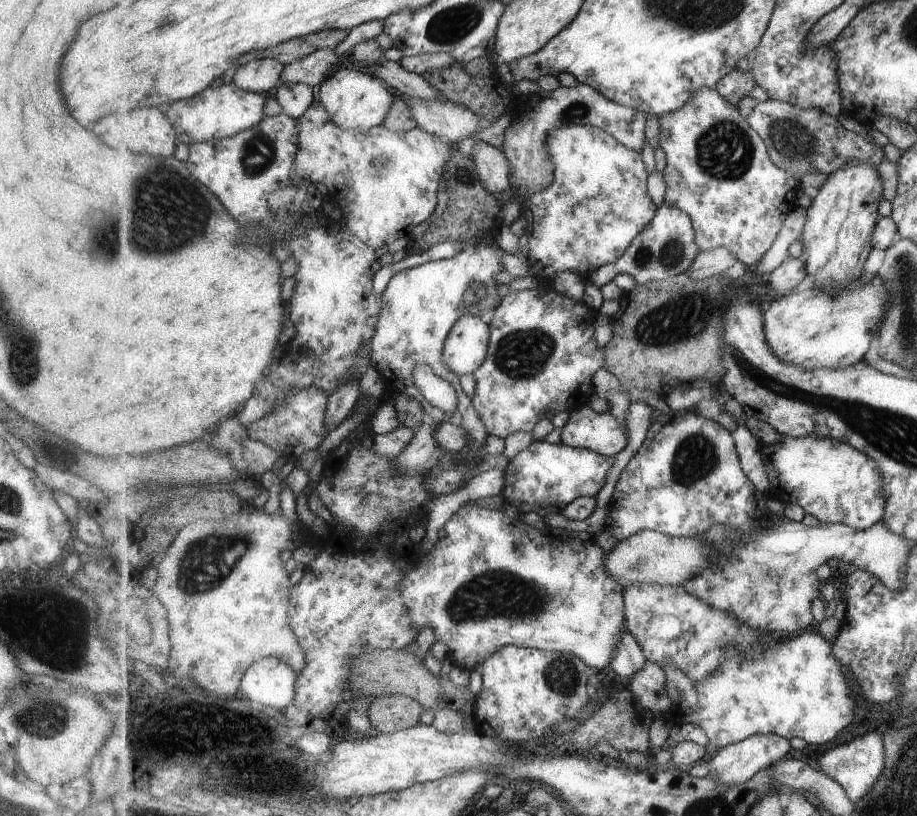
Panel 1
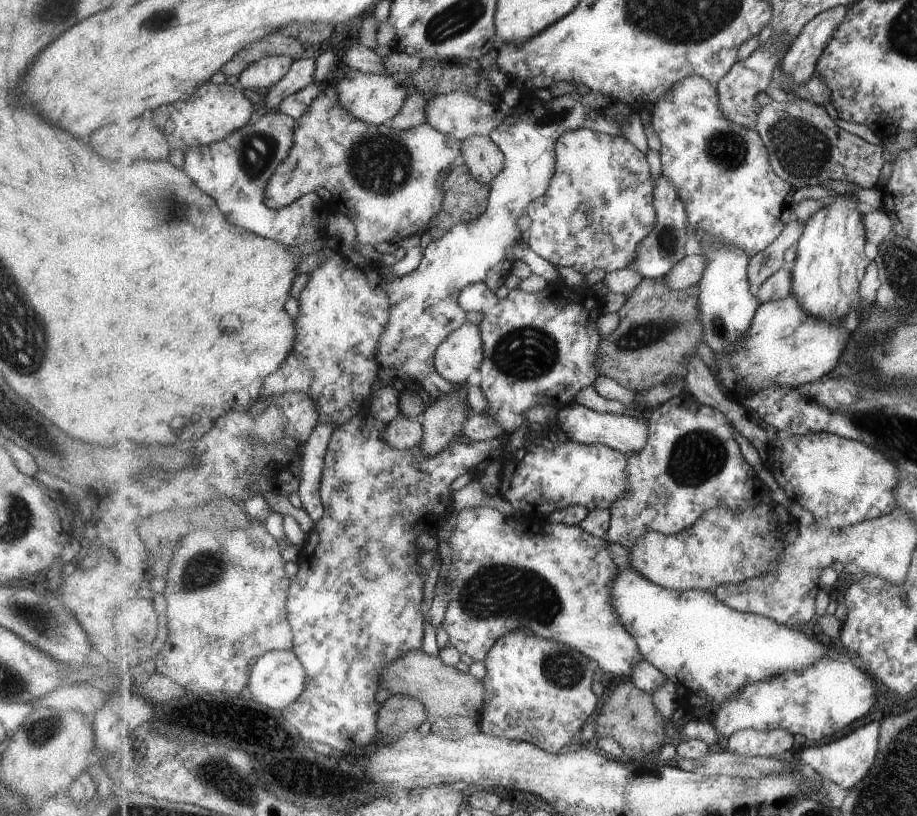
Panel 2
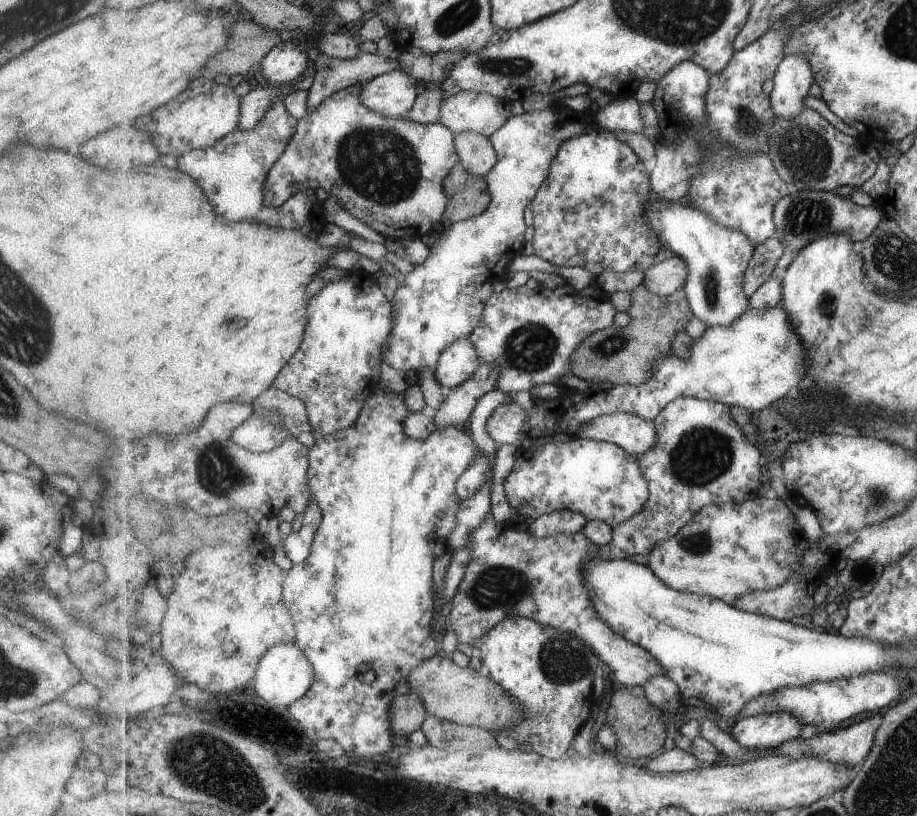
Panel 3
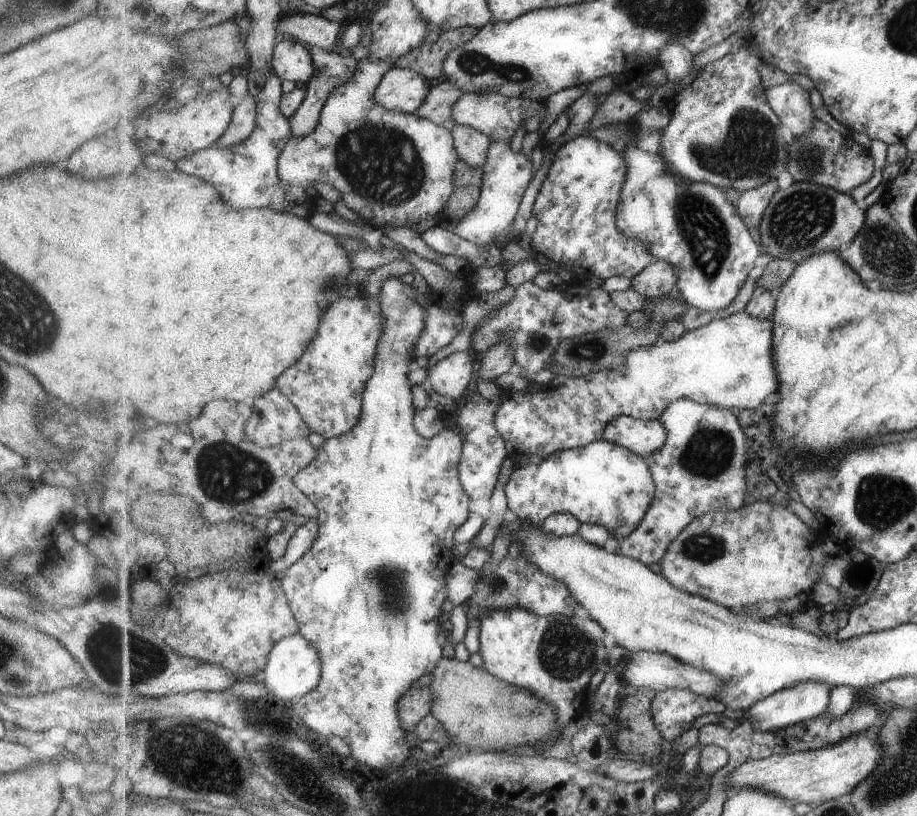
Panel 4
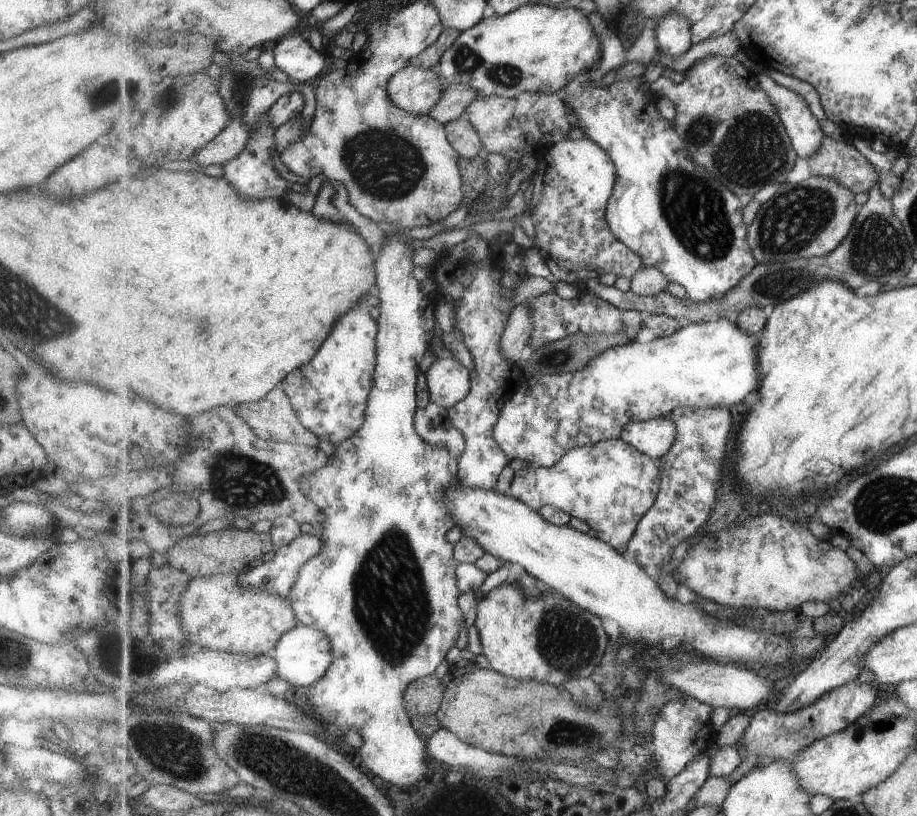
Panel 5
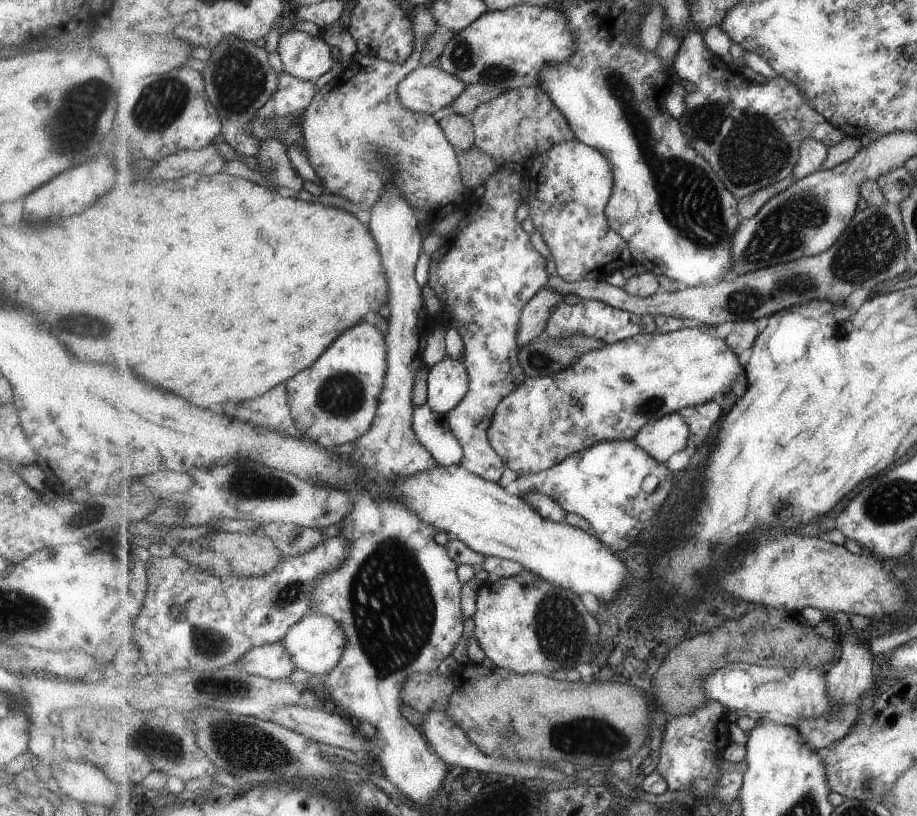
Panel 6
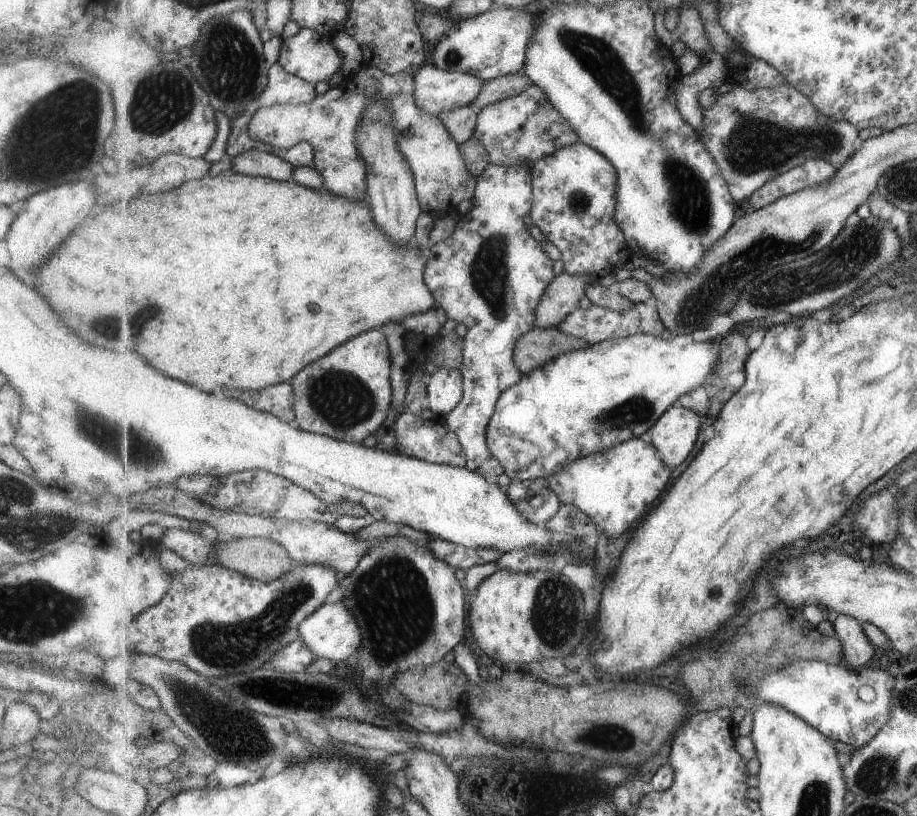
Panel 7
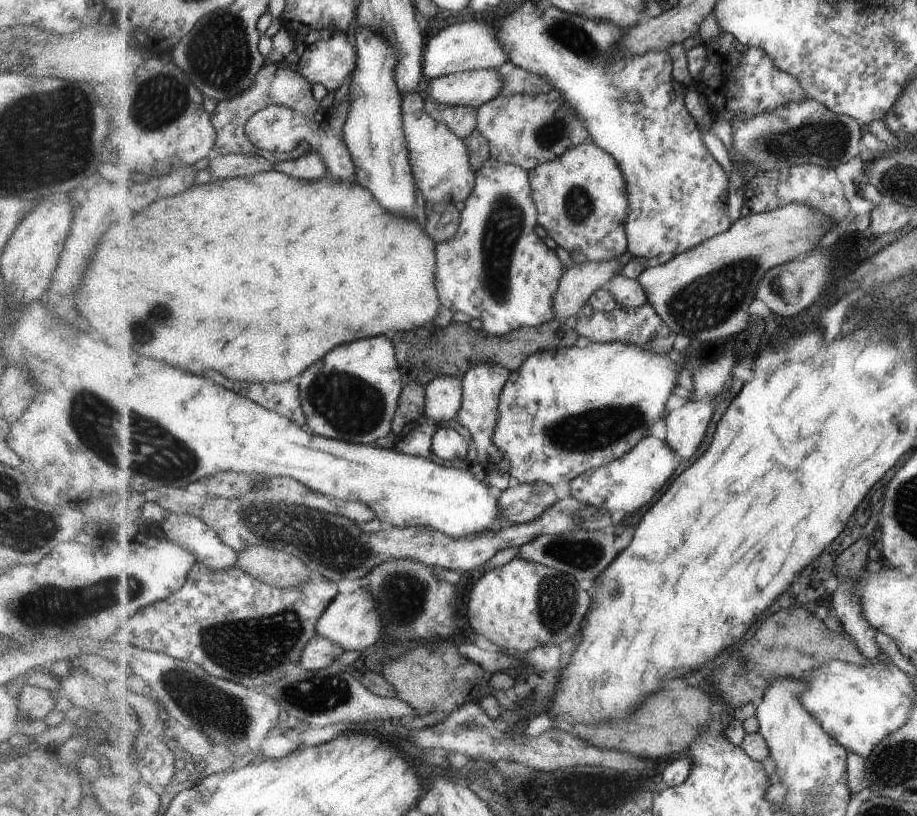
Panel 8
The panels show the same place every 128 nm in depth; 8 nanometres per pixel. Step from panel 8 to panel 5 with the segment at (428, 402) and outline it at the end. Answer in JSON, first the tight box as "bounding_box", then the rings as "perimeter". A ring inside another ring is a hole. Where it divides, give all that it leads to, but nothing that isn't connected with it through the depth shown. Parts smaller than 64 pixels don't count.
{"bounding_box":[425,354,472,409],"perimeter":[[[453,354],[439,356],[425,373],[431,402],[443,408],[452,409],[472,389],[471,370]]]}

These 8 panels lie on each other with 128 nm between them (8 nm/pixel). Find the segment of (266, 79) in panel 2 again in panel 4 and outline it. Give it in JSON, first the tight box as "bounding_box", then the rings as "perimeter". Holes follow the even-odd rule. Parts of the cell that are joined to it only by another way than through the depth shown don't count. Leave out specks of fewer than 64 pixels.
{"bounding_box":[272,37,317,87],"perimeter":[[[282,37],[275,45],[272,65],[279,78],[304,87],[317,73],[309,47],[288,37]]]}

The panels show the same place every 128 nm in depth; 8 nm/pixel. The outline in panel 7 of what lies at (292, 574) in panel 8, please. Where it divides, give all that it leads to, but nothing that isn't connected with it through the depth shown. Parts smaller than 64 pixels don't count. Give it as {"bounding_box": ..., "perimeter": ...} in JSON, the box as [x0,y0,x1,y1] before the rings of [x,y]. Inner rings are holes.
{"bounding_box":[214,537,295,583],"perimeter":[[[245,537],[226,544],[216,540],[214,543],[218,550],[218,564],[249,579],[270,583],[287,574],[295,565],[286,548],[271,539]]]}

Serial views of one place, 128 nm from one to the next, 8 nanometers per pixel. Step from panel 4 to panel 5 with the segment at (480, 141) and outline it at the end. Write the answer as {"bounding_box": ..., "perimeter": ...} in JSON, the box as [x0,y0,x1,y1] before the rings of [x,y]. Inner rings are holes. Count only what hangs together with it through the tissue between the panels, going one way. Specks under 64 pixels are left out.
{"bounding_box":[445,118,483,159],"perimeter":[[[465,118],[448,122],[445,125],[449,142],[456,147],[461,157],[468,159],[483,154],[483,143],[478,130]]]}

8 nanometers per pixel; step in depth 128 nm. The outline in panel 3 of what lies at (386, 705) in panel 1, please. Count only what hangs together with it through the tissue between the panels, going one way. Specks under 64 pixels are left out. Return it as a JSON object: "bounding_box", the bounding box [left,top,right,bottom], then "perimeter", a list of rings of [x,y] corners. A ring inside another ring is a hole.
{"bounding_box":[390,692,429,737],"perimeter":[[[411,692],[396,696],[390,714],[393,734],[407,737],[416,730],[422,729],[429,716],[423,700],[417,693]]]}

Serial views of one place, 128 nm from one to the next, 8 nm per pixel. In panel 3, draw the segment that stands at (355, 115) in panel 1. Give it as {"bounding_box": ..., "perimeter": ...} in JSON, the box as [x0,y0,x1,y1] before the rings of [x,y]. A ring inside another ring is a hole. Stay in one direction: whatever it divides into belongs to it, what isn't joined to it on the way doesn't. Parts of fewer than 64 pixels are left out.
{"bounding_box":[361,70,419,118],"perimeter":[[[393,70],[389,73],[374,77],[368,82],[361,83],[361,102],[369,110],[383,114],[387,118],[401,118],[407,116],[419,96],[417,88],[418,77],[409,76],[405,70]]]}

